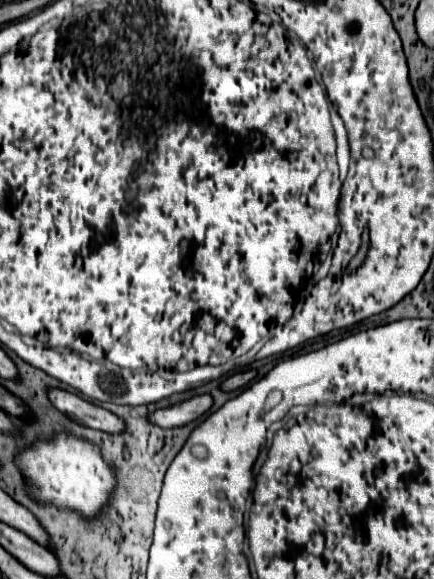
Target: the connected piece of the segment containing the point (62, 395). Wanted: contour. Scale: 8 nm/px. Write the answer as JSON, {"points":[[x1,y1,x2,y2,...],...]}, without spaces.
{"points":[[49,390,49,400,53,402,53,406,57,410,61,410,63,414,67,414,73,422,81,424,81,426,89,426,101,432,125,432,125,422,119,420,119,416,115,416,113,412,91,404,75,394,69,394,65,390]]}

